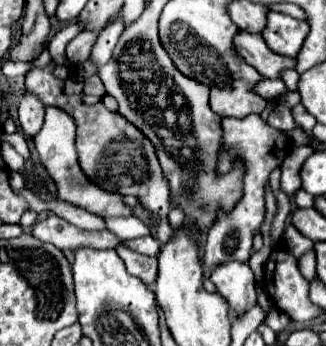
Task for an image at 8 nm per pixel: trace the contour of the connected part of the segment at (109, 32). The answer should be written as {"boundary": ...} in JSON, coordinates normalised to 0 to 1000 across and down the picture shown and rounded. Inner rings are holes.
{"boundary":[[[362,52],[350,69],[337,69],[337,75],[307,98],[307,110],[294,116],[294,127],[288,127],[288,139],[282,139],[282,156],[276,156],[276,168],[282,168],[301,191],[313,191],[319,179],[331,179],[331,173],[344,168],[344,145],[350,145],[350,133],[356,133],[362,104],[374,98],[374,87],[380,87],[380,69],[374,69],[374,52]]]}

